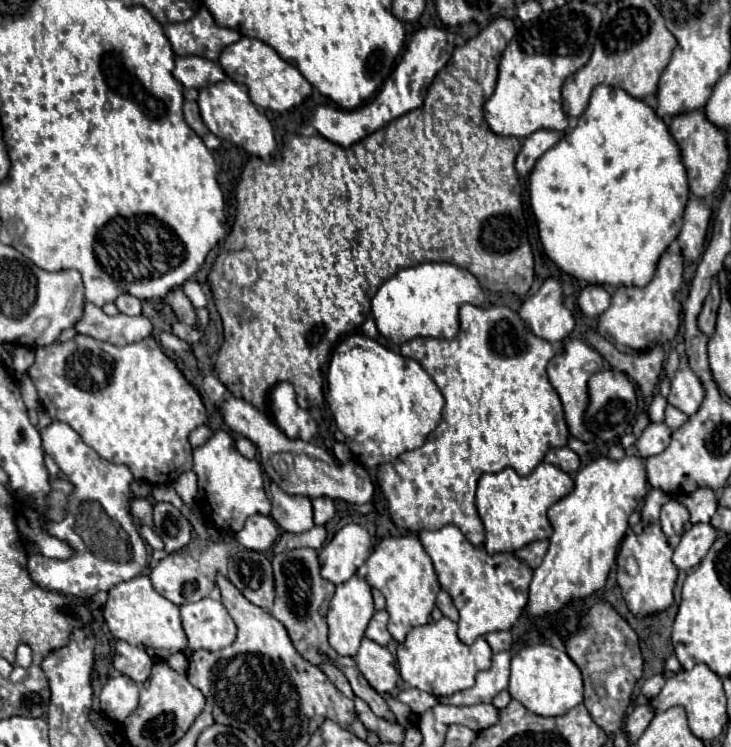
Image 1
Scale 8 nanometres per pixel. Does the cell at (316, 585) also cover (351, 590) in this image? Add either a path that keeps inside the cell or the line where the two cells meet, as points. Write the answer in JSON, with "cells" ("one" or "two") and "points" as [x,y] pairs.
{"cells":"two","points":[[336,585],[326,617],[328,641],[337,654],[353,658]]}

